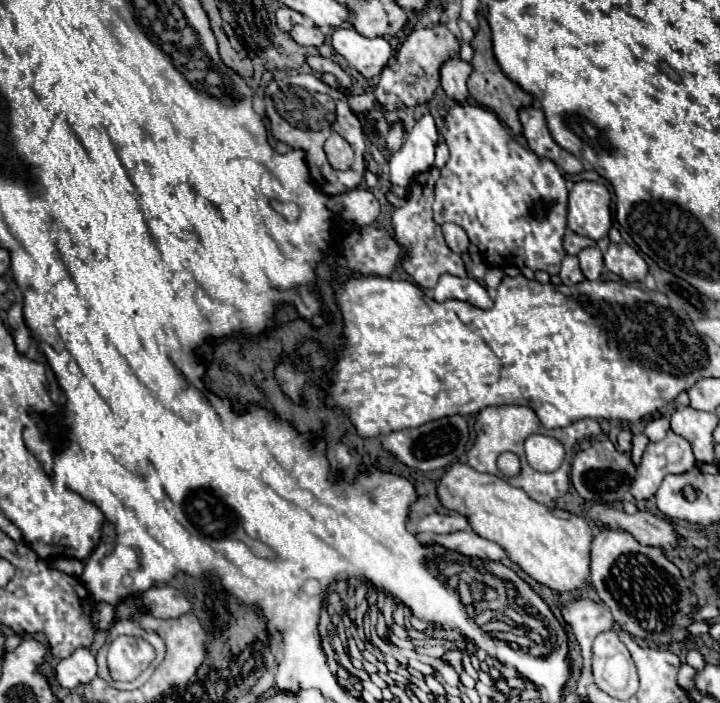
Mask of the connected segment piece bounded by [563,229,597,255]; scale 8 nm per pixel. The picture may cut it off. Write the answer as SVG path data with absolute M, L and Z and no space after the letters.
M567 229L565 239L563 239L563 247L565 247L565 251L567 251L569 255L577 255L581 249L585 249L585 247L593 247L593 245L597 245L593 239L589 239L589 237L581 237L581 235L577 235L577 233L569 231L569 229Z

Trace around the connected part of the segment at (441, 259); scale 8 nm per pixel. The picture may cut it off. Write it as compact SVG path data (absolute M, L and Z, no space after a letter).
M429 169L425 173L421 173L419 177L415 177L411 181L411 185L407 187L407 203L399 209L395 209L393 213L393 235L395 241L399 243L399 247L403 249L403 257L401 257L401 269L413 277L413 281L423 287L423 289L433 289L437 279L443 273L451 273L457 277L465 277L465 265L461 255L453 253L441 233L441 227L433 221L433 211L431 211L431 203L433 203L433 189L435 189L435 181L439 179L439 169Z

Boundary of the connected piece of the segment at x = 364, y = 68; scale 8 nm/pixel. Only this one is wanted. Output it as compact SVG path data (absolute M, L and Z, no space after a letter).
M335 29L333 47L367 79L379 75L391 57L391 45L387 39L367 39L355 29Z

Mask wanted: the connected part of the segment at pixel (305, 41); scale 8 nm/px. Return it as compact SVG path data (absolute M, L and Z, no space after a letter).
M293 25L289 31L291 39L303 47L321 47L325 41L325 35L315 25Z

